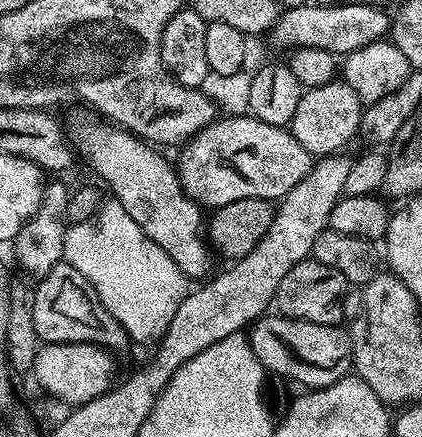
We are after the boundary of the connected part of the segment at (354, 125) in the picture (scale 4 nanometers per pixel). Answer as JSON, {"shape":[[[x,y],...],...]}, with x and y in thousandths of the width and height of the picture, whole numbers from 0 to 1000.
{"shape":[[[796,183],[761,192],[761,201],[720,204],[685,295],[704,330],[713,330],[713,339],[730,343],[739,357],[794,357],[832,314],[851,307],[851,277],[863,249],[846,211],[836,211],[822,188]]]}

